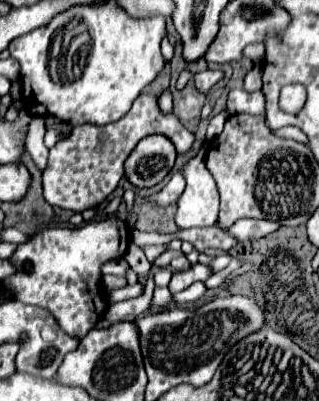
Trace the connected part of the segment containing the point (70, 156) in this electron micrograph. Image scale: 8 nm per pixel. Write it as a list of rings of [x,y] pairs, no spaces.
[[[141,93],[131,111],[121,119],[121,121],[115,121],[115,123],[109,123],[109,125],[79,125],[73,129],[73,133],[65,139],[65,141],[59,141],[55,147],[49,149],[49,165],[43,173],[43,197],[49,205],[55,205],[59,209],[65,209],[65,211],[73,211],[73,213],[83,213],[85,209],[91,209],[91,207],[97,207],[99,203],[103,203],[113,191],[115,187],[119,185],[121,177],[123,177],[123,163],[127,159],[127,155],[133,151],[133,147],[147,135],[165,135],[171,139],[171,143],[175,145],[177,153],[185,153],[191,149],[193,141],[195,141],[195,135],[189,133],[181,121],[173,115],[173,113],[161,113],[159,111],[159,105],[157,105],[157,99],[149,93]]]

